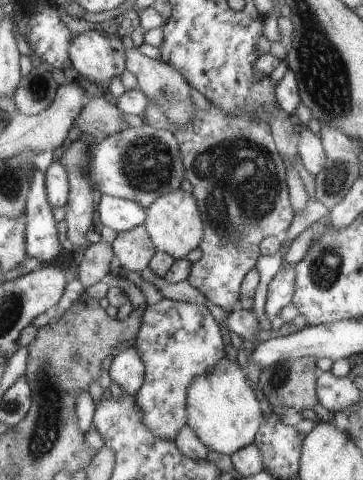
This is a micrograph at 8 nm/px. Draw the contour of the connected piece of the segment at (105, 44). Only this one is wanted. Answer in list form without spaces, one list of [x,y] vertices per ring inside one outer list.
[[[98,30],[75,34],[70,46],[74,67],[104,90],[127,69],[126,50],[122,37]]]

